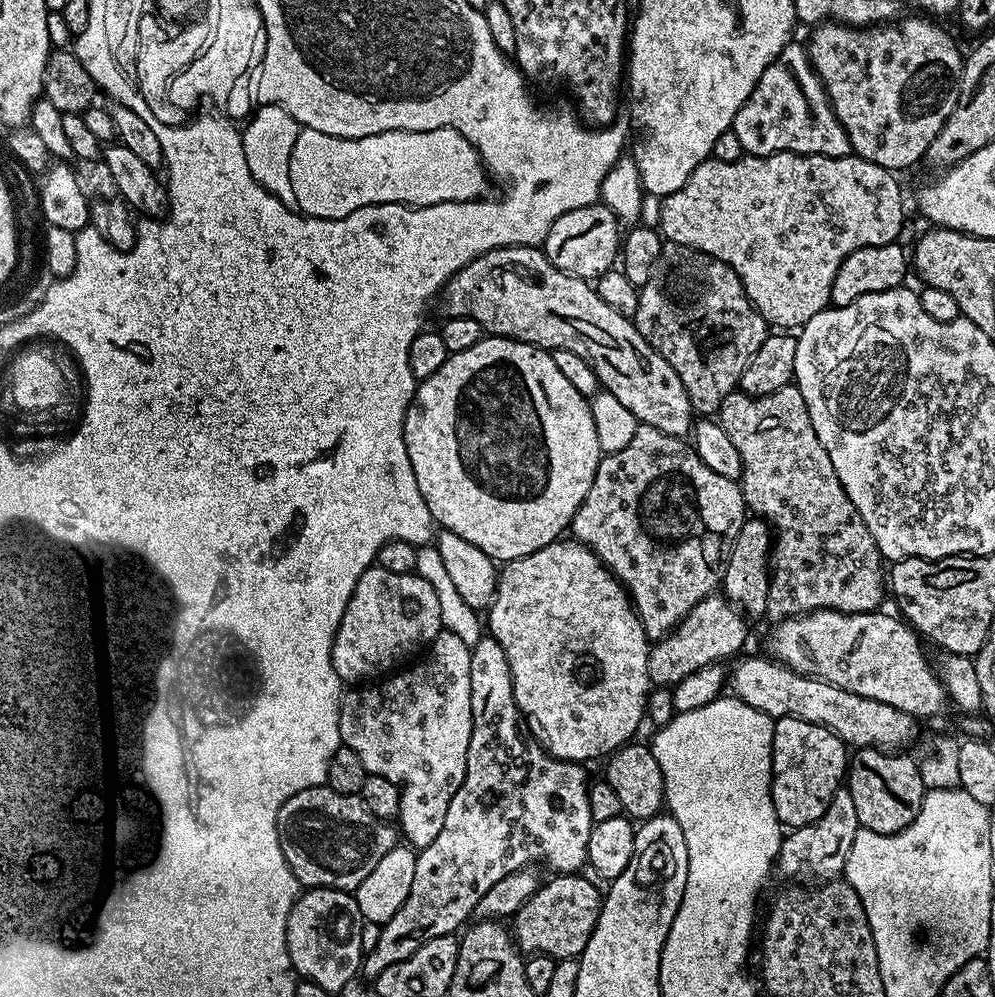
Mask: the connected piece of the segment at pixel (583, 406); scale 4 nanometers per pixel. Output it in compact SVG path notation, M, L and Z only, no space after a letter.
M491 334L485 335L483 340L474 342L470 350L451 353L446 362L442 362L438 374L430 374L430 378L417 383L412 405L408 407L404 419L404 441L406 454L410 454L410 466L414 466L414 478L418 478L418 490L422 490L422 498L426 498L426 506L433 521L443 531L458 534L458 538L466 538L470 546L478 546L478 550L482 550L490 559L497 562L517 560L526 554L534 554L534 550L550 546L571 529L578 506L582 506L586 494L590 494L590 482L594 482L594 474L598 470L602 455L598 446L598 430L594 430L589 397L574 390L574 385L565 378L562 370L558 370L551 351Z

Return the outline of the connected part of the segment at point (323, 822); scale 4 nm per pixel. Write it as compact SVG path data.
M329 786L298 790L298 794L286 798L286 802L278 810L276 829L282 854L296 876L296 881L305 889L355 890L374 866L398 844L397 829L389 821L376 819L376 815L364 805L359 795L336 792Z

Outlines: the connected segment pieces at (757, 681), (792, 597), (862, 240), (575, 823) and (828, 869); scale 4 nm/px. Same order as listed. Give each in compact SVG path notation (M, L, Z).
M764 654L748 656L733 672L731 669L730 688L735 696L746 702L746 706L754 706L754 710L762 710L762 714L773 718L802 718L806 722L826 726L853 749L904 750L916 736L917 717L894 710L894 706L886 706L886 702L874 702L870 698L850 694L850 690L842 690L830 682L798 674Z
M795 383L774 390L774 394L761 396L751 396L739 390L731 392L720 404L718 423L742 457L744 473L738 483L744 492L747 511L767 520L774 533L767 615L779 622L787 616L802 616L805 612L817 612L823 608L835 612L877 611L883 605L880 603L884 596L886 600L885 561L866 522L862 522L862 514L858 514L854 502L850 502L842 482L838 482L834 462L830 462L830 454L822 450L818 434L814 434L810 410L806 410L806 398L802 398Z
M776 152L772 156L745 156L738 162L718 162L706 159L700 163L698 170L686 178L686 186L682 190L674 190L674 194L663 197L660 204L660 224L658 231L669 244L690 246L694 250L702 250L722 262L726 262L740 276L742 286L750 298L750 302L762 314L765 325L776 330L799 330L803 328L814 314L831 305L834 277L838 267L854 250L868 246L888 245L895 243L904 224L904 202L902 190L889 169L877 163L862 159L858 155L830 158L829 156L803 156L797 152Z
M481 635L471 650L472 733L466 758L466 778L462 778L458 794L450 798L450 810L446 810L446 822L442 822L438 838L434 838L430 846L419 849L414 882L411 883L406 902L382 925L377 946L362 961L363 975L368 975L368 978L382 974L386 966L394 966L394 962L402 962L402 958L410 958L410 954L414 954L426 942L439 936L453 935L459 924L467 925L479 899L506 875L536 866L534 864L539 860L549 868L549 873L576 874L588 862L588 843L594 821L590 814L590 779L584 773L585 765L570 760L556 760L539 743L531 744L524 737L520 729L522 717L514 702L510 662L506 662L506 650L498 646L495 638Z
M842 786L834 794L834 798L830 798L830 806L826 806L826 814L822 814L822 818L801 828L791 829L781 839L775 871L780 871L784 876L805 876L808 879L805 881L808 882L837 879L843 873L846 854L850 854L850 846L854 846L854 834L858 834L860 828L854 798L850 798L847 786Z

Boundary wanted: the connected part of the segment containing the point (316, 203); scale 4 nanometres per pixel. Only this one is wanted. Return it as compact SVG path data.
M337 117L336 120L340 120L340 128L328 128L328 124L324 124L326 128L303 128L289 149L287 165L289 166L290 184L292 184L294 197L289 207L293 208L300 216L333 220L334 218L348 217L363 206L380 204L389 204L409 210L420 208L422 205L443 207L444 204L501 204L507 198L508 192L512 192L512 188L516 188L516 184L512 184L512 176L500 176L500 172L496 172L496 168L492 168L492 164L488 164L488 156L484 156L484 152L480 152L480 144L476 144L476 140L472 140L472 136L468 136L468 132L464 132L464 130L380 128L380 132L364 132L364 128L368 128L368 124L352 124L352 120L349 120L348 124L344 124L347 117Z

